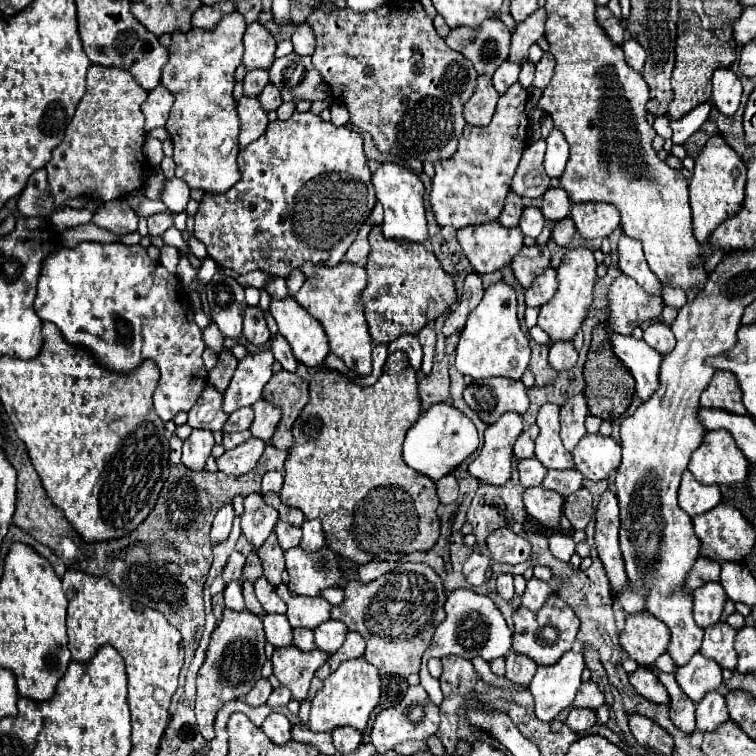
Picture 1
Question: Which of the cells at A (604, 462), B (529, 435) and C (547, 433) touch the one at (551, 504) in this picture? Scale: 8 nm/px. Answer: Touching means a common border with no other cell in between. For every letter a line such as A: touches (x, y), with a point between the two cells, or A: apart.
A: apart
B: apart
C: apart

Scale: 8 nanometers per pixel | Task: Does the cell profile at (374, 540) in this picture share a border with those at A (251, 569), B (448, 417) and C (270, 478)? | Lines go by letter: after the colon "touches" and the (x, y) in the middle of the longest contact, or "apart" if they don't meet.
A: apart
B: touches (402, 453)
C: touches (282, 483)

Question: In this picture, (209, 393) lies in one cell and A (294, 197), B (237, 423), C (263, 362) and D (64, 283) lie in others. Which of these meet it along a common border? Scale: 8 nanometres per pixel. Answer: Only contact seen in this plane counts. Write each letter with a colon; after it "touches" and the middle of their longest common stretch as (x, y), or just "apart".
A: apart
B: touches (224, 423)
C: touches (221, 405)
D: touches (198, 397)

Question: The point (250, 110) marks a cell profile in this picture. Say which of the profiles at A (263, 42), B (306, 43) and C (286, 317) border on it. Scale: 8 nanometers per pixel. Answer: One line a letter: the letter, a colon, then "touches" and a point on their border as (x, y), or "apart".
A: apart
B: apart
C: apart

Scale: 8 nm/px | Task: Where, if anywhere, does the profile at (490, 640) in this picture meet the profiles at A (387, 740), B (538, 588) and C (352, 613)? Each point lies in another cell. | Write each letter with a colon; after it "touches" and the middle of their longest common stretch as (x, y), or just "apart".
A: touches (428, 695)
B: apart
C: touches (433, 634)

